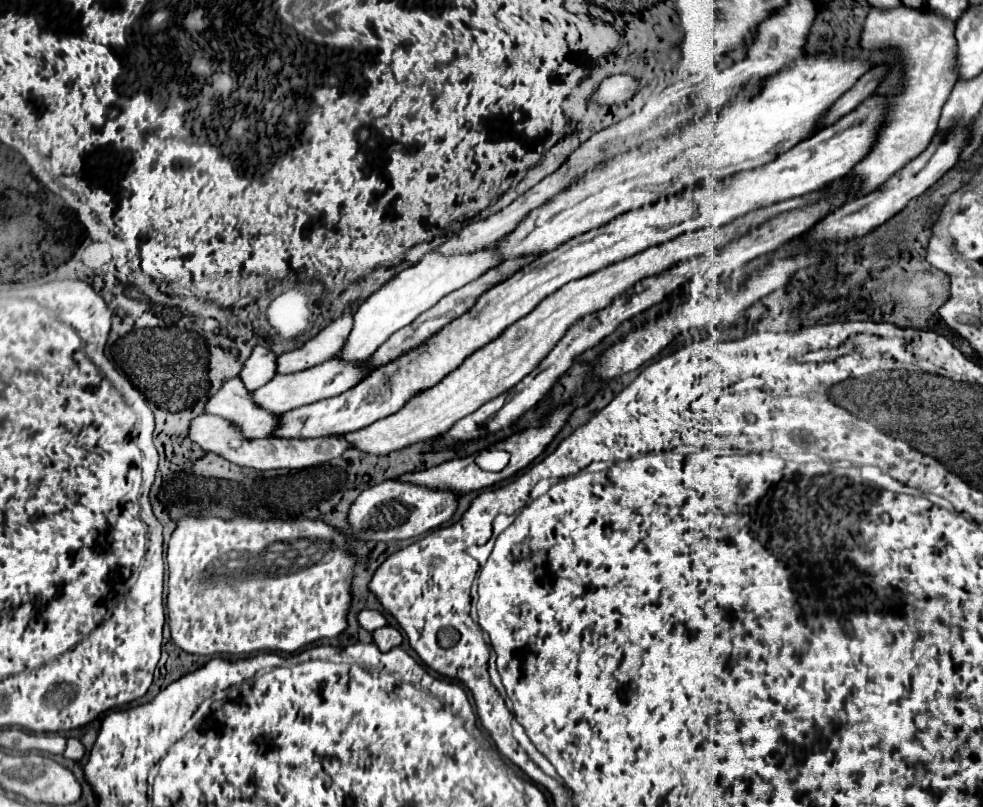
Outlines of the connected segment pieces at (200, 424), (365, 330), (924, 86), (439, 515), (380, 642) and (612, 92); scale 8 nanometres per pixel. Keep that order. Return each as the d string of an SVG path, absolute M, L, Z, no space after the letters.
M202 414L192 420L190 424L190 438L200 444L204 450L224 456L226 460L248 466L256 470L274 470L274 468L310 468L328 460L342 456L346 450L354 448L344 436L324 436L324 438L258 438L248 440L236 424L224 420L222 416Z
M494 244L468 256L450 256L450 258L428 252L416 266L402 270L396 278L386 282L358 308L354 316L354 328L346 340L346 346L340 350L338 356L346 360L366 360L368 356L372 356L376 348L380 348L380 344L388 340L388 336L414 322L422 312L432 308L446 294L476 280L476 276L480 276L480 272L484 272L484 268L492 264L492 260L488 260L488 252L492 252L492 248Z
M904 4L896 8L872 8L860 44L868 50L872 48L884 48L894 46L902 50L902 64L906 62L906 80L904 90L890 98L890 112L888 122L884 130L880 132L880 140L876 142L876 148L852 170L854 176L860 176L864 186L856 196L864 196L872 190L876 190L884 180L888 180L896 170L900 170L908 160L918 156L932 140L932 136L938 130L938 118L940 110L948 98L948 92L952 90L952 84L958 80L956 70L956 36L954 36L956 24L952 20L946 20L938 12L924 12L918 8L906 8Z
M384 480L368 490L364 490L356 504L350 508L352 536L356 540L406 540L418 534L436 530L452 520L462 492L450 492L448 488L426 488L402 480Z
M384 626L384 628L376 630L372 636L374 636L376 646L382 652L388 652L388 650L392 650L392 648L396 648L396 646L402 644L402 634L396 628L392 628L392 626Z
M612 76L598 86L592 100L600 104L622 104L638 90L638 86L640 84L630 76Z

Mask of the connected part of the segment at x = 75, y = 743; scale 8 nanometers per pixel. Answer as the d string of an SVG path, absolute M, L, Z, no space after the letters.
M68 738L68 748L66 748L64 756L70 758L70 760L82 760L84 754L86 754L84 744L78 738Z

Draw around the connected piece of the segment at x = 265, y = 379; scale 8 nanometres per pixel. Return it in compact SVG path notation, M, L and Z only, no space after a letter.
M258 344L252 350L252 356L244 362L244 370L240 372L244 386L248 390L256 390L256 388L262 388L264 384L268 384L276 376L276 368L278 368L276 360L278 360L278 356L268 346Z

